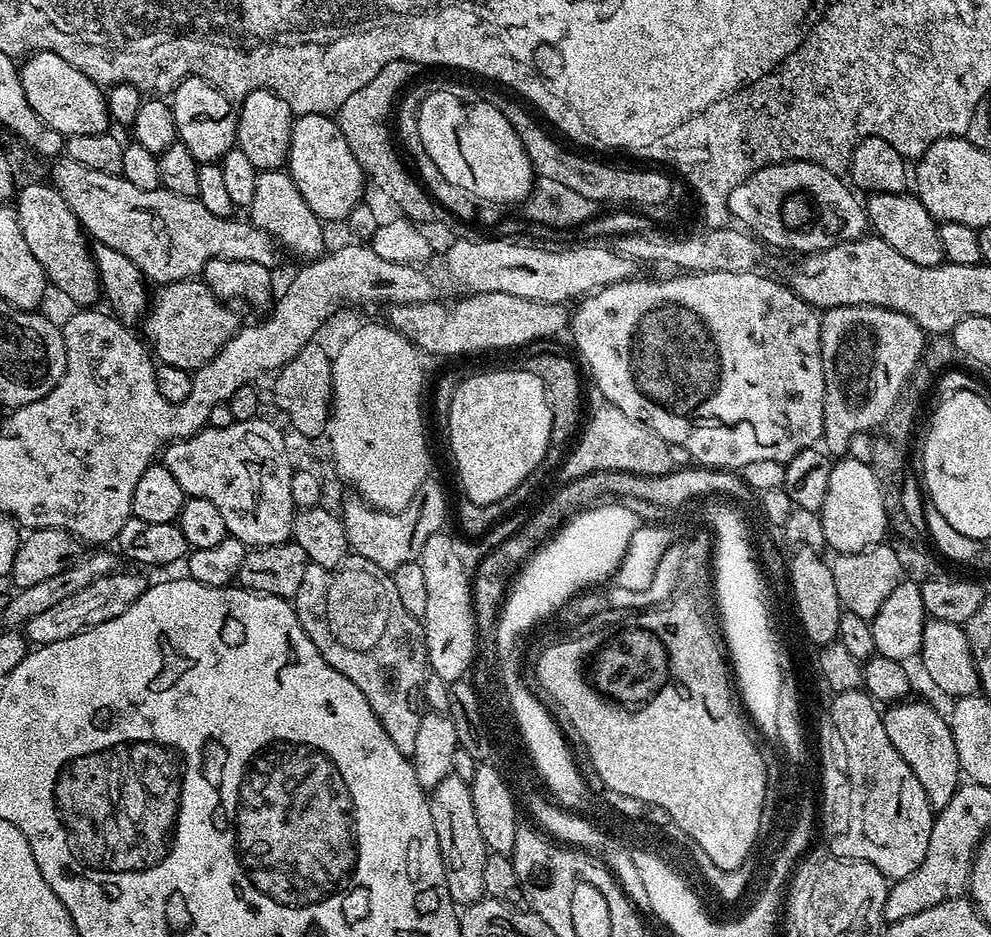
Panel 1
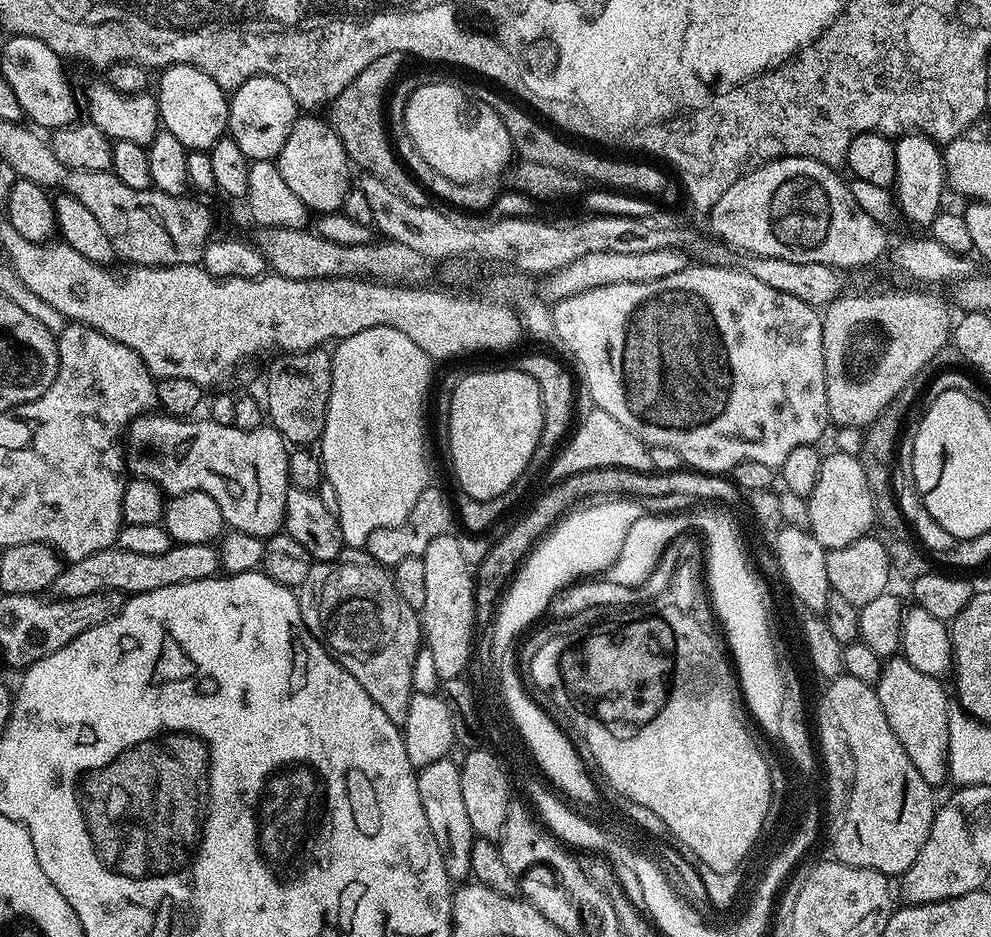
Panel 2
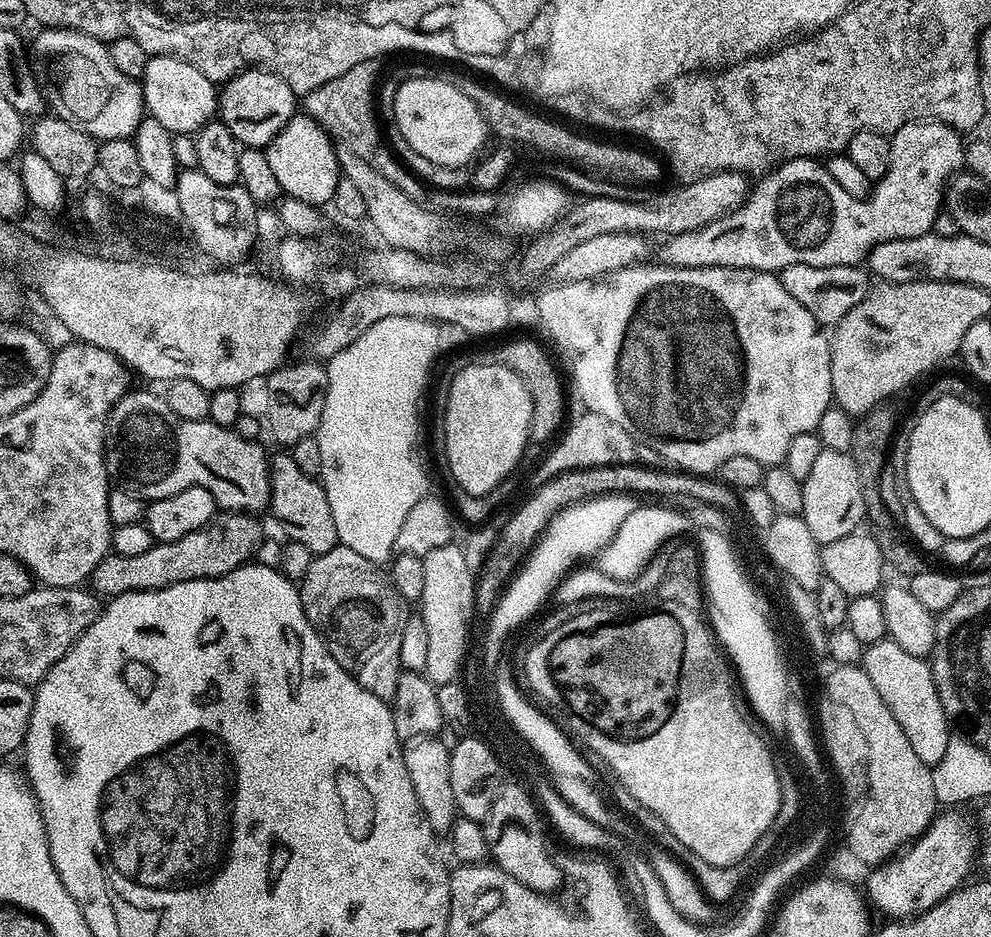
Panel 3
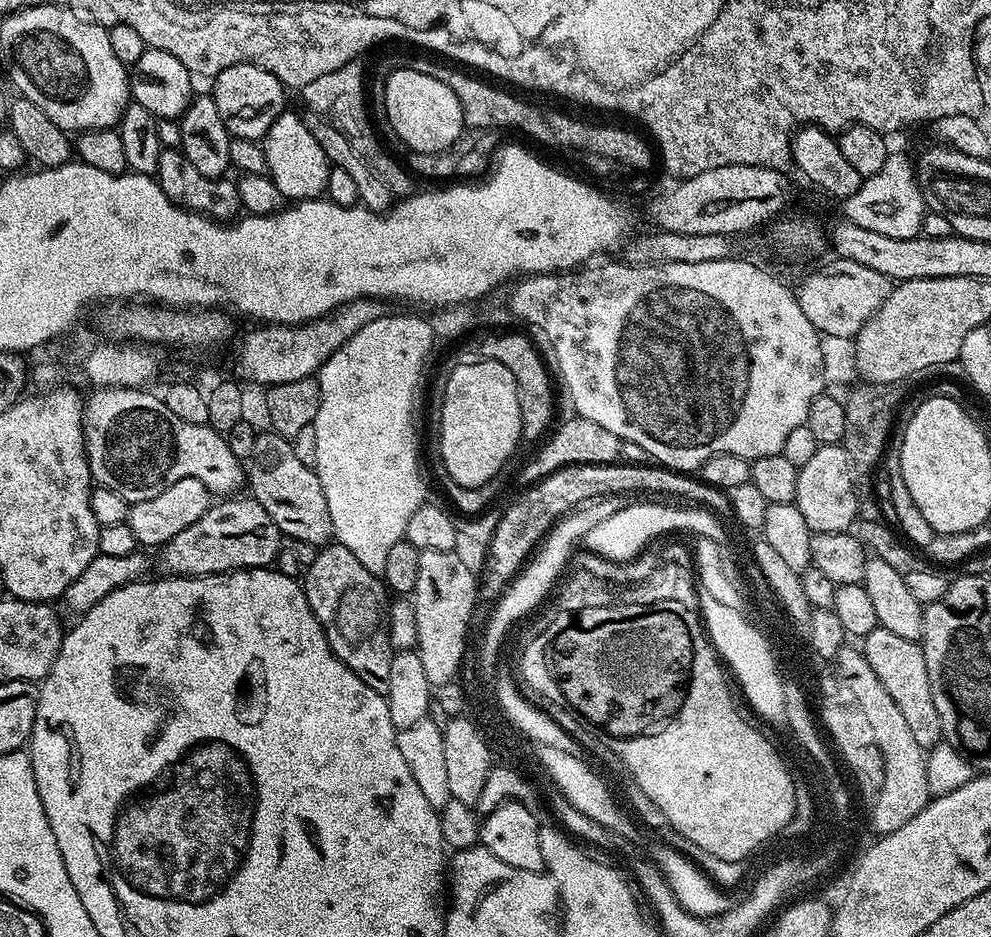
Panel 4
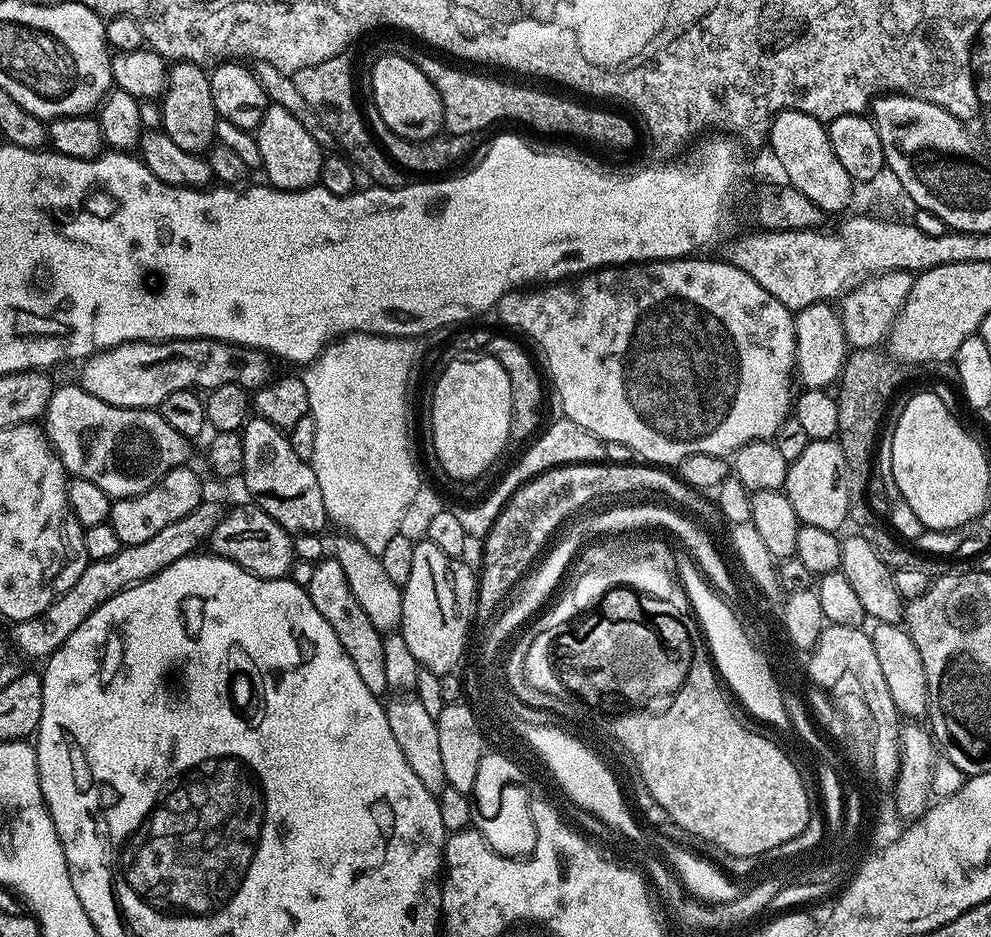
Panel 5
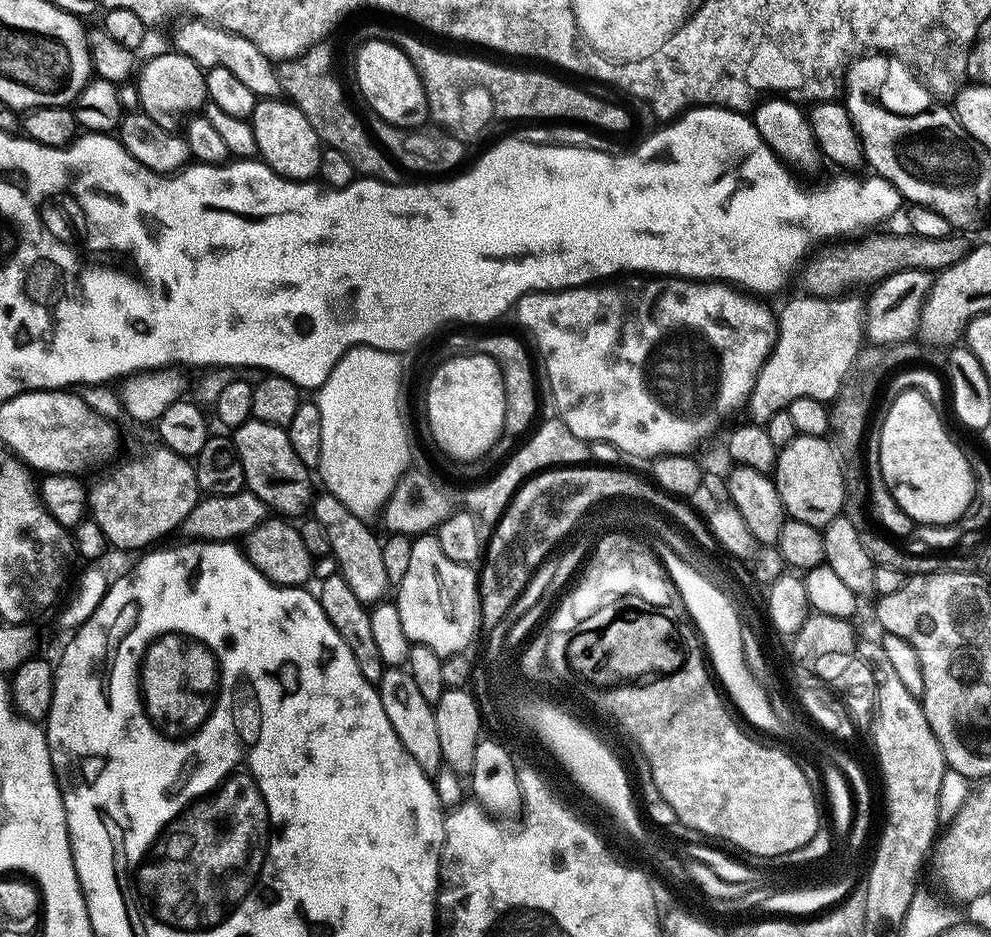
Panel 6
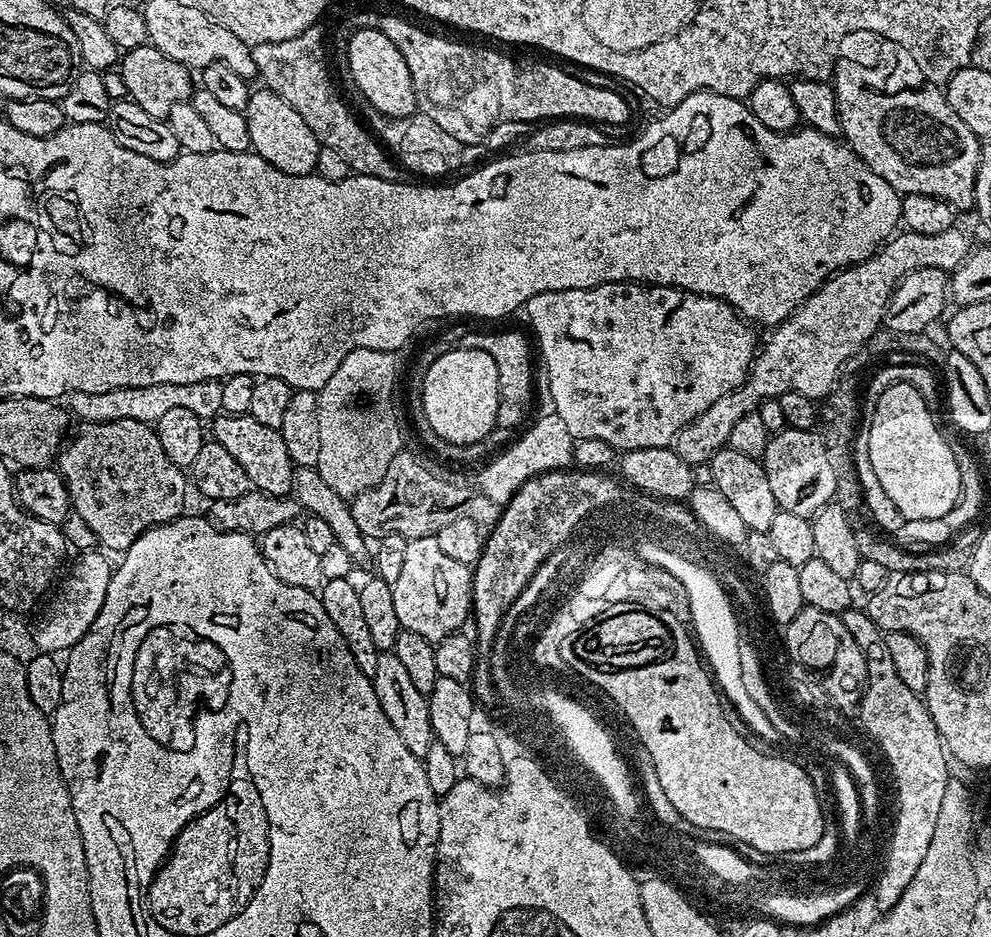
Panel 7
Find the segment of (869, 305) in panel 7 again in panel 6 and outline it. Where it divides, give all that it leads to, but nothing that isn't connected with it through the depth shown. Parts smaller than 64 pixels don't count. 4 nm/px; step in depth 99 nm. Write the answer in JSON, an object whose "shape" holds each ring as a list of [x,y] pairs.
{"shape":[[[800,294],[797,300],[790,301],[778,312],[776,344],[746,405],[751,423],[767,426],[770,418],[787,410],[794,398],[835,400],[865,340],[866,308],[856,294],[843,298]]]}

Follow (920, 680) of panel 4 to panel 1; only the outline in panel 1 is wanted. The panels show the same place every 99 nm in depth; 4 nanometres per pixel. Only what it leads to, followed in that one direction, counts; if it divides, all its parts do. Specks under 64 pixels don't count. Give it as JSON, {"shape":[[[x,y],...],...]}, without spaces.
{"shape":[[[912,699],[893,703],[883,709],[886,734],[890,737],[890,742],[894,742],[894,750],[902,754],[902,762],[906,762],[910,770],[914,770],[914,778],[918,778],[922,790],[926,790],[926,798],[932,803],[933,809],[939,810],[950,802],[962,783],[952,725],[946,719],[945,713],[943,716],[938,709]]]}

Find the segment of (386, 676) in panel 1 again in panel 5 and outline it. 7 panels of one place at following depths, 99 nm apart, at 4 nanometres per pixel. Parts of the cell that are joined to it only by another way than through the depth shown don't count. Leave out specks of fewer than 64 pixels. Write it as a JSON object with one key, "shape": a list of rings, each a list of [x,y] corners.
{"shape":[[[335,558],[319,561],[313,576],[310,577],[306,591],[310,602],[314,602],[314,610],[318,610],[318,614],[322,614],[322,618],[330,622],[330,630],[338,634],[338,642],[342,642],[342,650],[350,654],[350,662],[354,662],[354,670],[358,670],[362,683],[370,689],[370,694],[383,697],[389,691],[386,670],[382,667],[384,636],[375,628],[374,623],[370,622],[366,611],[362,610],[358,599],[351,593],[346,574],[343,573],[339,562]]]}

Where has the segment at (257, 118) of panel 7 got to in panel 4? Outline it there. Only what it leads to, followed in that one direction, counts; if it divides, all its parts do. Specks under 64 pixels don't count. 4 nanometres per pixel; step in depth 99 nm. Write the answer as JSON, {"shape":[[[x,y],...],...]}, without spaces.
{"shape":[[[286,110],[276,119],[274,126],[262,141],[267,175],[272,177],[274,186],[282,190],[285,198],[292,202],[315,200],[325,195],[328,186],[328,169],[330,162],[326,154],[322,154],[322,146],[314,139],[314,134],[306,130],[303,115],[295,116],[292,110]]]}

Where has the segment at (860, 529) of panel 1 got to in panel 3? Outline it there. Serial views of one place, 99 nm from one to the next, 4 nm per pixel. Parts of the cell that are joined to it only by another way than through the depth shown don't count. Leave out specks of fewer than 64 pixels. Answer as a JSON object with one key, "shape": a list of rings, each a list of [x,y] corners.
{"shape":[[[821,448],[818,459],[814,461],[814,467],[802,483],[804,489],[800,515],[804,517],[810,534],[814,534],[821,546],[838,542],[838,538],[846,538],[846,534],[857,531],[865,523],[860,475],[851,452]]]}

